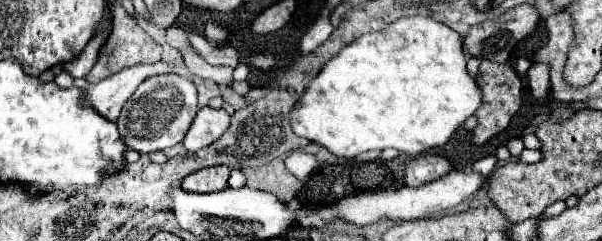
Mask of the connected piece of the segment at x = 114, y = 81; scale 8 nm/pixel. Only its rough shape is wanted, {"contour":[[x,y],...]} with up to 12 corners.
{"contour":[[164,62],[126,68],[84,88],[84,102],[116,120],[124,102]]}

